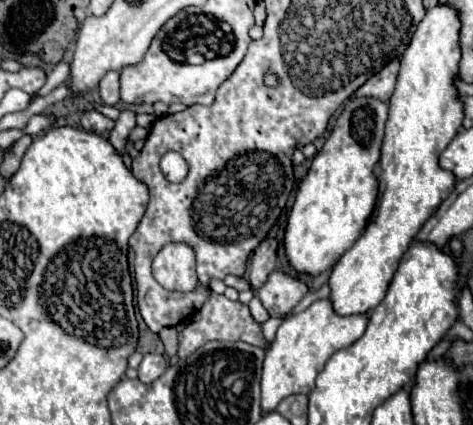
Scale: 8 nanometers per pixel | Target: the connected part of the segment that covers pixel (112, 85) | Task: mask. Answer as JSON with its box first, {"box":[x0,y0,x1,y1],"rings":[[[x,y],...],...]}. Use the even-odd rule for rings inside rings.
{"box":[99,71,119,105],"rings":[[[109,71],[101,79],[99,97],[105,105],[117,105],[119,103],[119,73],[117,71]]]}

